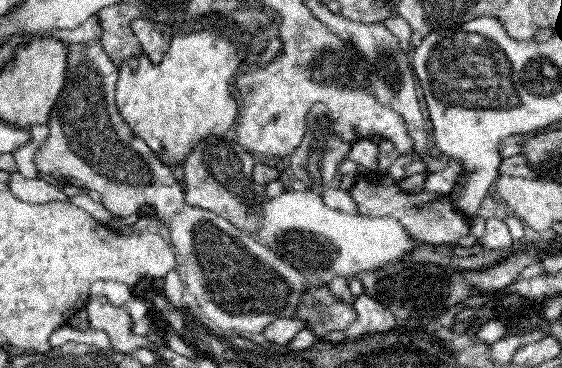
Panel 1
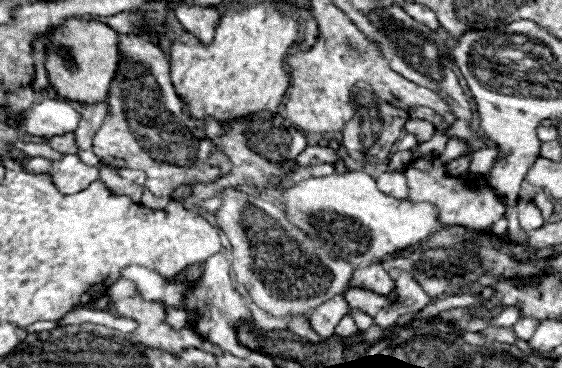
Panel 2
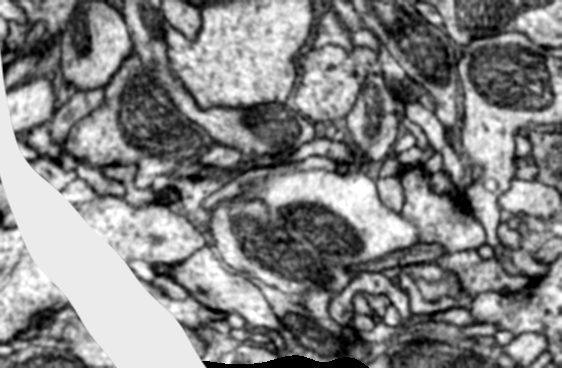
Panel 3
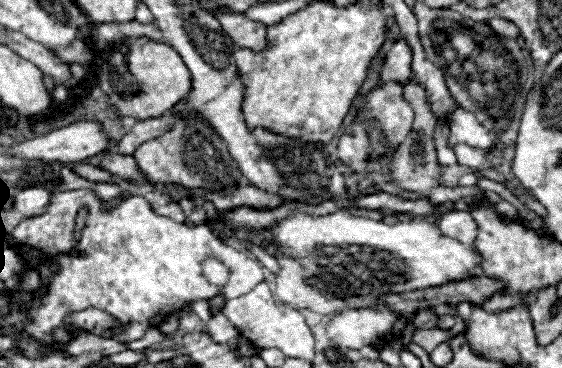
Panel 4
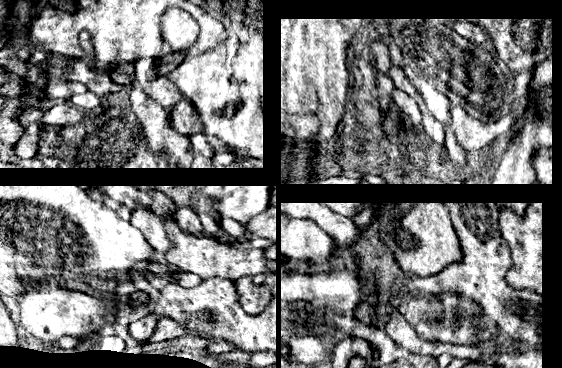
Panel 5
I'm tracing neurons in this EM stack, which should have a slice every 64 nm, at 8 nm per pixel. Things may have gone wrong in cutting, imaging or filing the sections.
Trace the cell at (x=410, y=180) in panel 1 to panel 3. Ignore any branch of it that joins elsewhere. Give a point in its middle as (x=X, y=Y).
(x=440, y=183)

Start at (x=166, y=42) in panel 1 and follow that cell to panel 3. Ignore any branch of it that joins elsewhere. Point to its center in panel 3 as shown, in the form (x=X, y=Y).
(x=184, y=17)

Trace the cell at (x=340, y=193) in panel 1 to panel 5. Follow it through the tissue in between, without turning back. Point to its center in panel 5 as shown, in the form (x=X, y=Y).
(x=151, y=226)

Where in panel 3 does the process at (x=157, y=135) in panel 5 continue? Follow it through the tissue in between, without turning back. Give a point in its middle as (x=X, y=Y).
(x=189, y=312)

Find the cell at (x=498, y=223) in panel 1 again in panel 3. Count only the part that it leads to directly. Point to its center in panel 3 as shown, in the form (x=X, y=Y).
(x=509, y=237)

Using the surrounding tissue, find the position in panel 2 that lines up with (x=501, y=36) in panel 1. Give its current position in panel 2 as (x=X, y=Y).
(x=551, y=35)

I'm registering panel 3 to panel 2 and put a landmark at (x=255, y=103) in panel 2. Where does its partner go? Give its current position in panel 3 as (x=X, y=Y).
(x=262, y=99)

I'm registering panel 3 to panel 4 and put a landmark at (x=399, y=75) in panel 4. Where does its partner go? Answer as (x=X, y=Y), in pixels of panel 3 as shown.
(x=337, y=40)

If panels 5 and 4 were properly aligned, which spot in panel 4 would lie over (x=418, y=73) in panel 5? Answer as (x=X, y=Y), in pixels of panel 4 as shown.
(x=437, y=72)

